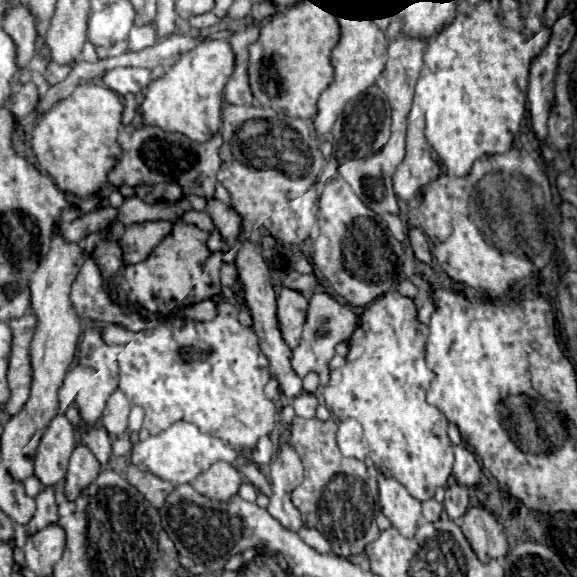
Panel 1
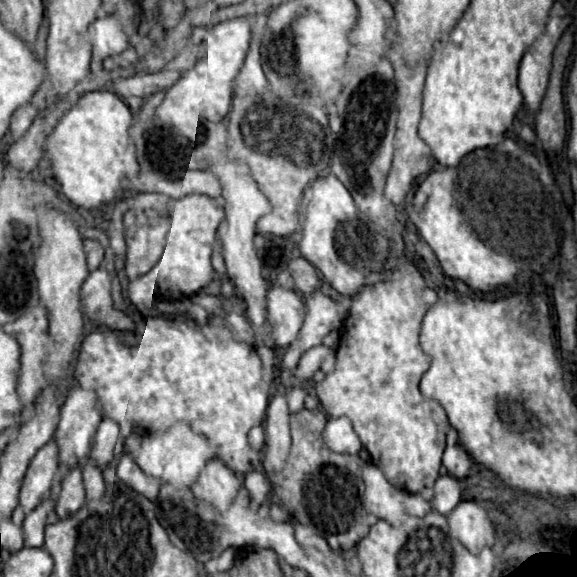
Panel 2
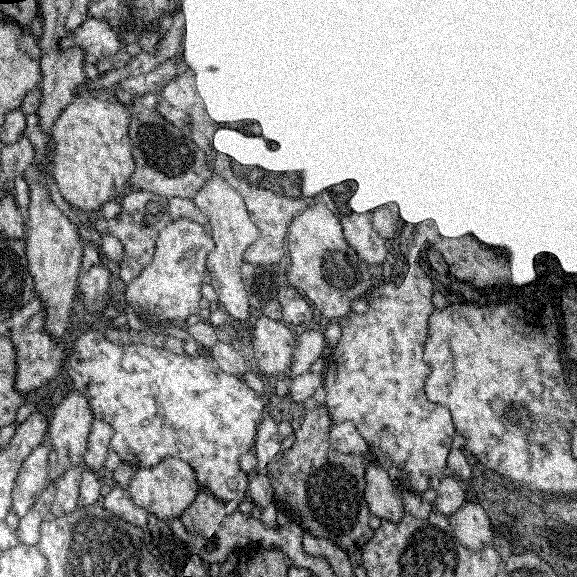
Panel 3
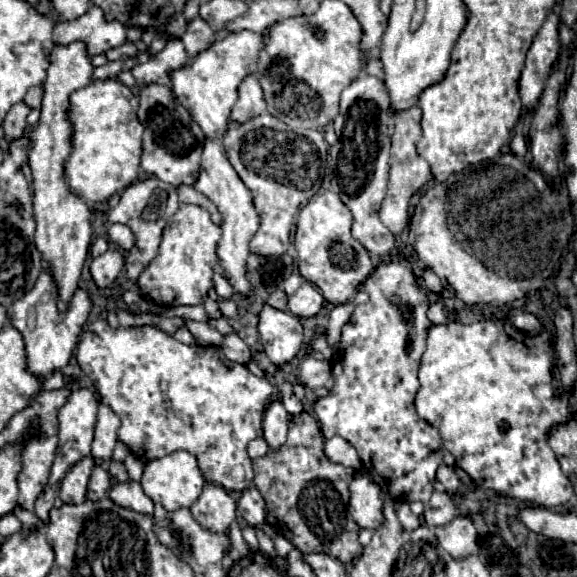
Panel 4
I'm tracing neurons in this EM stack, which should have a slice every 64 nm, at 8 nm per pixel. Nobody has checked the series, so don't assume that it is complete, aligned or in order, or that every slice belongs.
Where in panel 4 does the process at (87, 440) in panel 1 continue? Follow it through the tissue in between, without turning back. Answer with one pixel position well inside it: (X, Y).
(99, 487)

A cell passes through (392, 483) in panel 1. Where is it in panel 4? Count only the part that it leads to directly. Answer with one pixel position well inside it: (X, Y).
(366, 507)

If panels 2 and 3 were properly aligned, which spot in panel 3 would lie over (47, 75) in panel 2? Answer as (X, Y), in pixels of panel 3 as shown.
(41, 74)

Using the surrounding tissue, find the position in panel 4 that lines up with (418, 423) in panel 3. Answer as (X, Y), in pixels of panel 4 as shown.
(410, 436)

